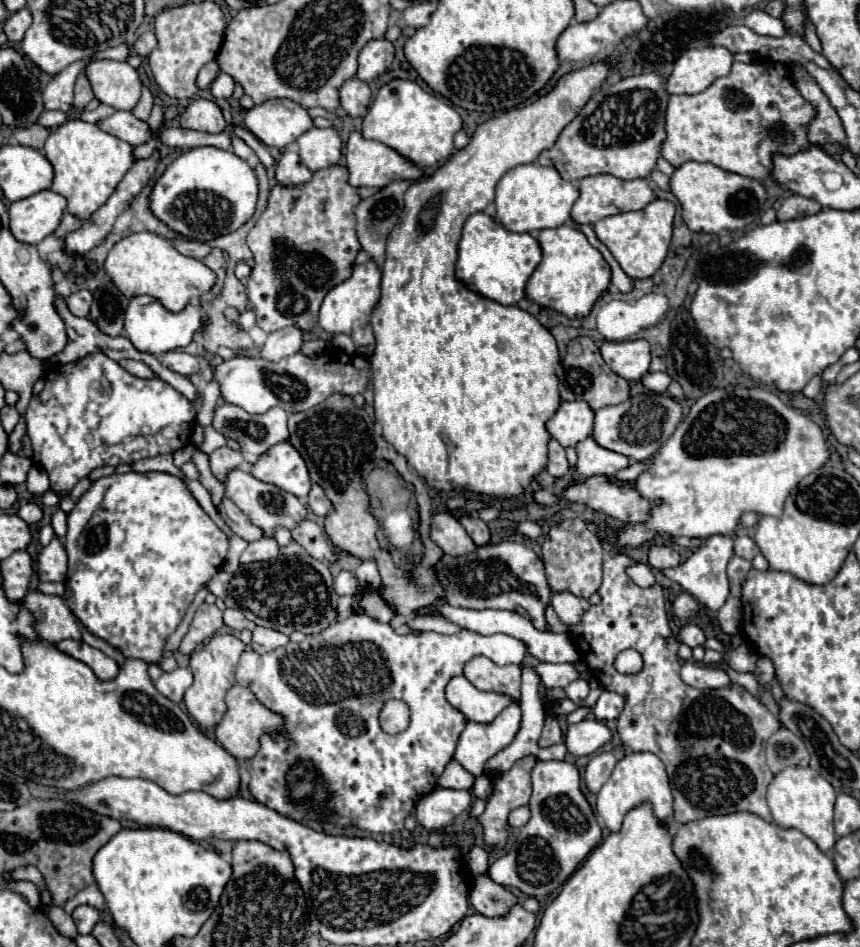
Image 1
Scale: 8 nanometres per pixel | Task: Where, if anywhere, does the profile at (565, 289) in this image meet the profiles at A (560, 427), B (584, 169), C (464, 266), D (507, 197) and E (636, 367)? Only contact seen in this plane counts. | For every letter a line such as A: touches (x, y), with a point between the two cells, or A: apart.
A: apart
B: apart
C: touches (537, 266)
D: touches (553, 227)
E: apart

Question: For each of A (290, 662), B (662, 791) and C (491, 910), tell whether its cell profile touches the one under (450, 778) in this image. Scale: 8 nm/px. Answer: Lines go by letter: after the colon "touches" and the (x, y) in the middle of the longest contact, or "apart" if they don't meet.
A: touches (442, 773)
B: apart
C: apart

